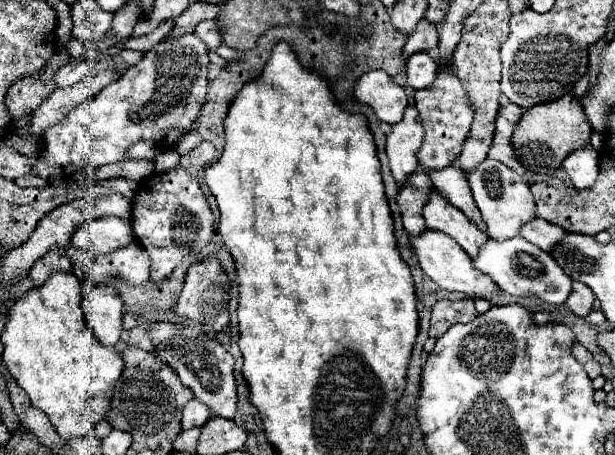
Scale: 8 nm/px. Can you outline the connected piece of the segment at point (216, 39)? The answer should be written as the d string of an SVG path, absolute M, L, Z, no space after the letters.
M203 20L203 22L197 24L197 28L195 28L195 34L209 44L209 50L217 50L217 48L223 44L221 32L223 32L223 28L219 26L217 20Z

